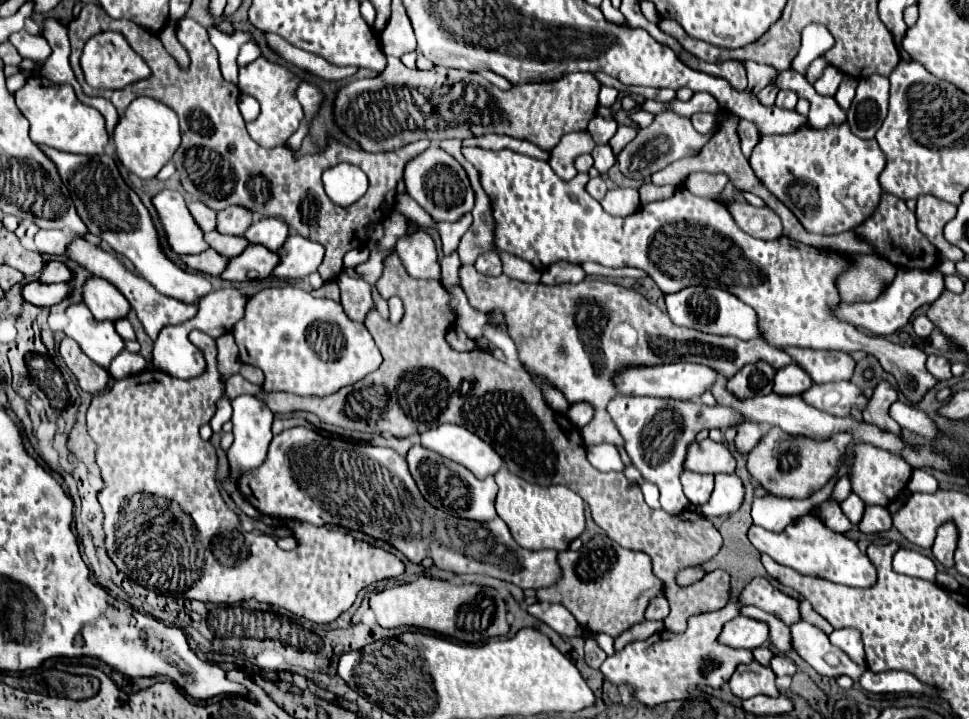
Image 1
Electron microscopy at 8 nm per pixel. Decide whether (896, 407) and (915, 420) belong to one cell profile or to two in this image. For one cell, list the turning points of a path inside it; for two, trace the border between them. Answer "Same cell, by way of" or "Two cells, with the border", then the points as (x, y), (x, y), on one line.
Same cell, by way of (904, 418)

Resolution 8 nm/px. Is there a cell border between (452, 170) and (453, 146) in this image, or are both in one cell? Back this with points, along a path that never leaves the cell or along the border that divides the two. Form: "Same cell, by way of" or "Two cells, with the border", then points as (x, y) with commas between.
Two cells, with the border (440, 145), (444, 151), (447, 151), (454, 159), (460, 162), (460, 165), (464, 167), (468, 174), (468, 179), (475, 193), (475, 205), (471, 212)

